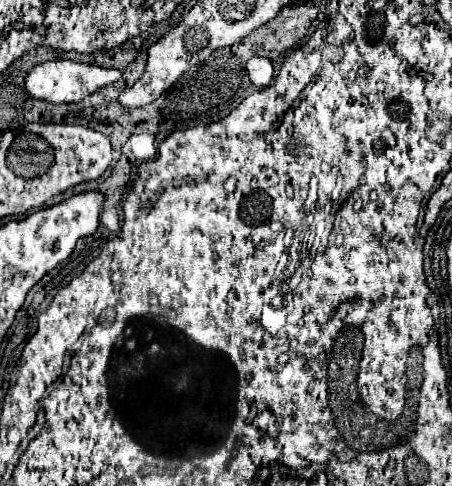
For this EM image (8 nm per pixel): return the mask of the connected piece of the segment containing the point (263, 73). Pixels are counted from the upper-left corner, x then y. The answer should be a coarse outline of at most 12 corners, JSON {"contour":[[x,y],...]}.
{"contour":[[252,57],[246,65],[250,81],[266,87],[272,81],[272,61]]}

